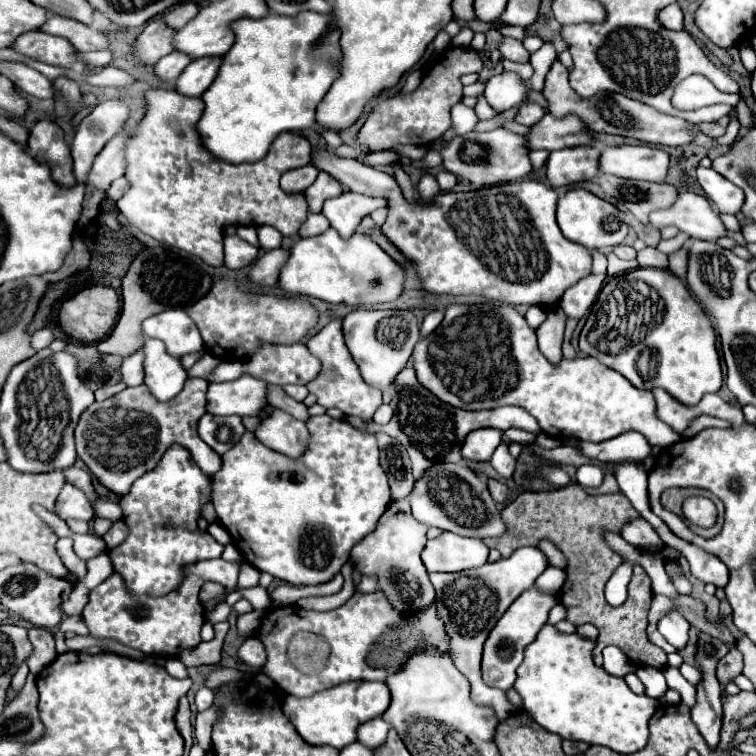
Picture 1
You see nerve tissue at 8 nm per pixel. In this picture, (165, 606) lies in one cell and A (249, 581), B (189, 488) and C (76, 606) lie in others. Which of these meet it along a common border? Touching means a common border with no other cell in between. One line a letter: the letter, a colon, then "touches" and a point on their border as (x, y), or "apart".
A: touches (240, 586)
B: touches (167, 592)
C: touches (87, 602)

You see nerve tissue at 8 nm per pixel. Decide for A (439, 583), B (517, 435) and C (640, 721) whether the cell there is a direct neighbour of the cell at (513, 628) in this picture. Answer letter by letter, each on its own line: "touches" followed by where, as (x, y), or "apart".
A: touches (486, 639)
B: apart
C: touches (523, 654)

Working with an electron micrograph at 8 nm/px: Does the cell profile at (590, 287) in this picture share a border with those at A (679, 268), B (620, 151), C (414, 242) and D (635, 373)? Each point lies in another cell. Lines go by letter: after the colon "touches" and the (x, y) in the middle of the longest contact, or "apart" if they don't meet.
A: apart
B: apart
C: touches (571, 286)
D: touches (595, 298)

